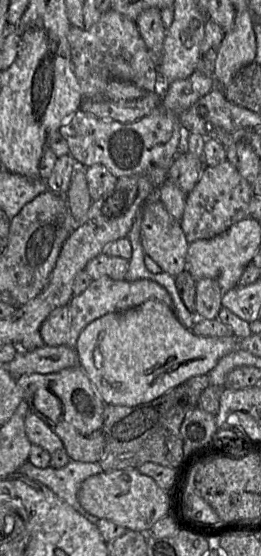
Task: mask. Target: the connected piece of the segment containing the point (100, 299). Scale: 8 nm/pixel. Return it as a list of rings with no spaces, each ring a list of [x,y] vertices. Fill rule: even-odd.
[[[103,276],[97,280],[93,280],[83,292],[74,295],[68,303],[69,333],[66,345],[75,349],[80,333],[95,319],[108,313],[131,309],[148,300],[158,300],[172,309],[172,298],[169,292],[162,285],[153,280],[113,280],[108,276]]]

